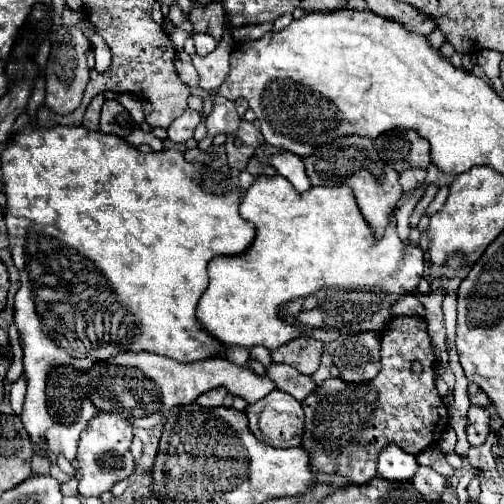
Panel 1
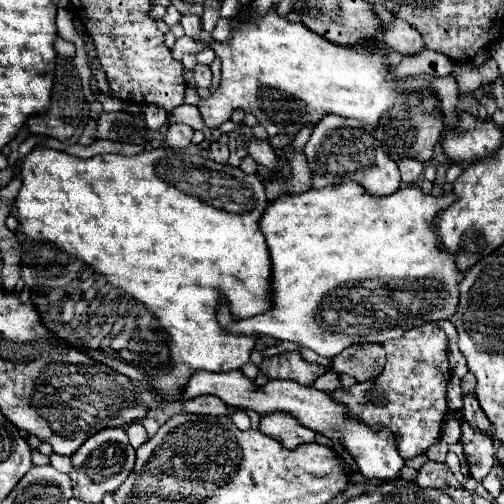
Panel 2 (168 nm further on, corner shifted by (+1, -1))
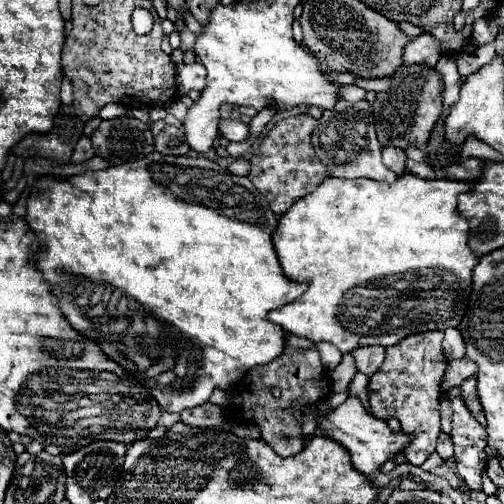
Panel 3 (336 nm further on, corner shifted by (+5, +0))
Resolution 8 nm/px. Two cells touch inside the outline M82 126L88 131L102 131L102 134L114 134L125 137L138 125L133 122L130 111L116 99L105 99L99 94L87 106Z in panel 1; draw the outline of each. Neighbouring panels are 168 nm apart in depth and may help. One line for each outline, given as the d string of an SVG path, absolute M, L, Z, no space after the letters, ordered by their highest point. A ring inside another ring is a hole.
M99 94L87 106L87 110L85 110L84 118L82 119L82 126L85 127L85 130L88 131L97 131L99 122L100 122L100 114L102 107L104 105L104 95Z
M106 99L100 114L98 130L102 134L114 134L117 137L125 137L138 125L133 122L130 111L125 109L122 103L116 99Z

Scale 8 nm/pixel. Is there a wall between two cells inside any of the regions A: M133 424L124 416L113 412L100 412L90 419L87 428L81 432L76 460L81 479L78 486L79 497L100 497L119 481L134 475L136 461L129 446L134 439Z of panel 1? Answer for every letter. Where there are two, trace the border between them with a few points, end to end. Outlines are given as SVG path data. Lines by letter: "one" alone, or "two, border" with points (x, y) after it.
A: one

